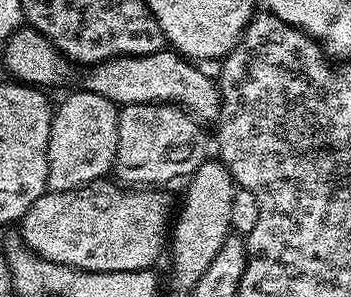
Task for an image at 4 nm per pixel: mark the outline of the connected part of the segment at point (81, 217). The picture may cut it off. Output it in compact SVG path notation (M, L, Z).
M99 180L77 190L47 192L28 208L20 223L20 235L32 253L44 260L71 266L88 272L128 272L148 270L158 257L163 257L168 242L168 227L172 222L170 198L158 188L127 188L114 180Z

